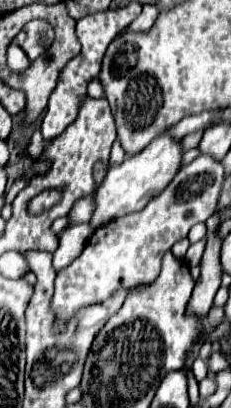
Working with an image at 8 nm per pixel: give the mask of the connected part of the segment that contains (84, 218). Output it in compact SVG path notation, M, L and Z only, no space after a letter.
M84 197L80 201L74 203L74 209L70 211L70 217L72 217L72 225L74 223L88 223L90 217L92 217L92 211L94 211L94 201L90 197Z

